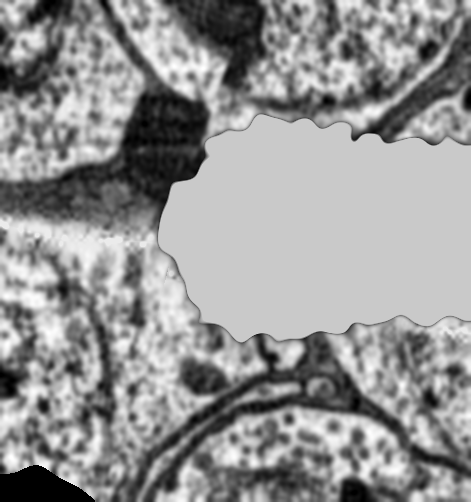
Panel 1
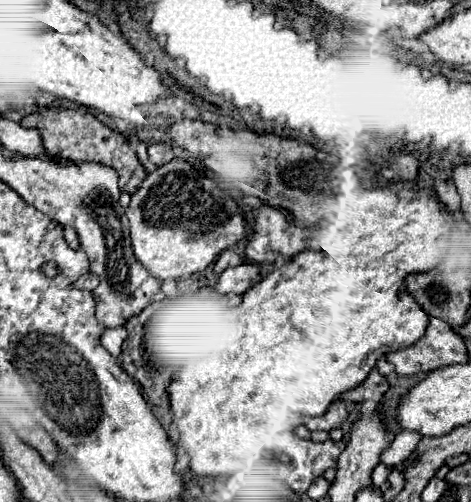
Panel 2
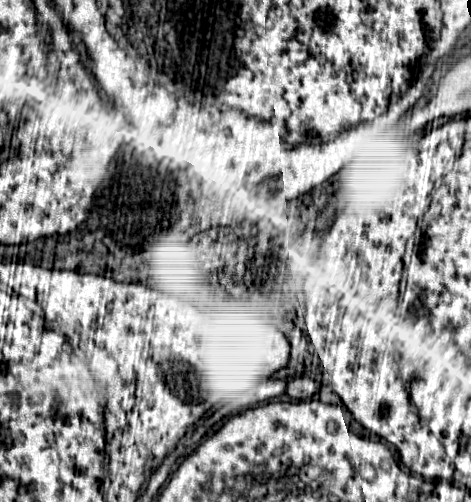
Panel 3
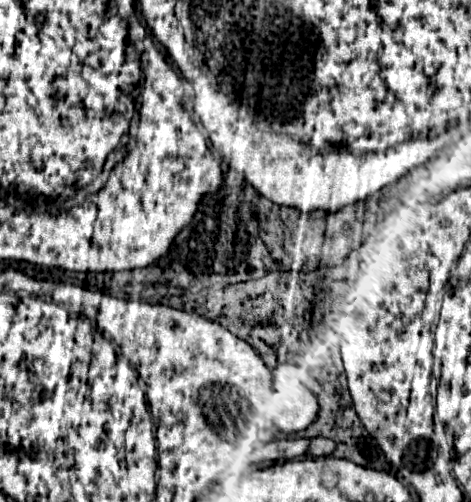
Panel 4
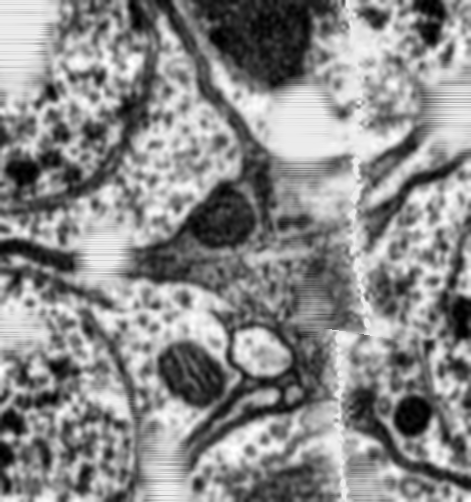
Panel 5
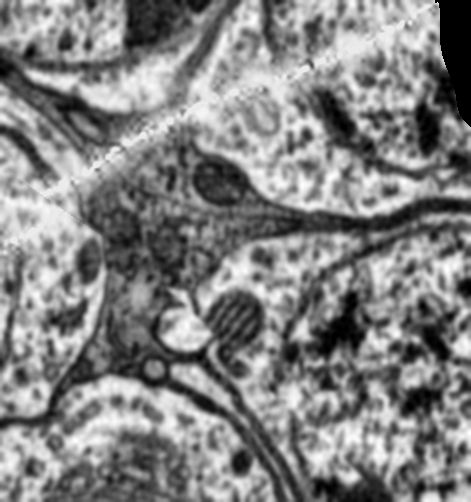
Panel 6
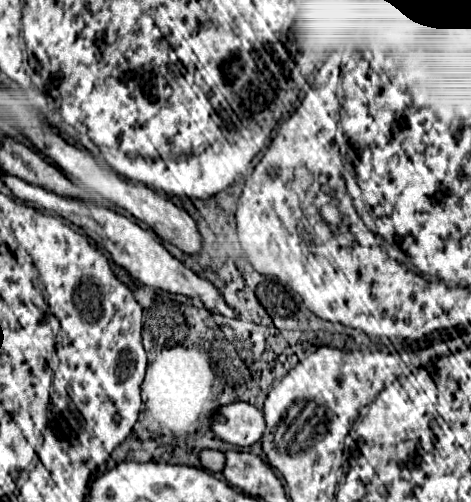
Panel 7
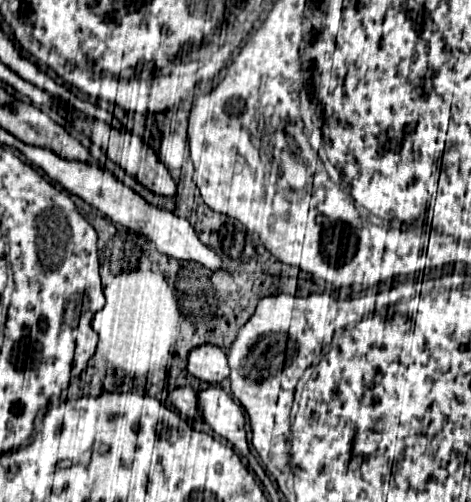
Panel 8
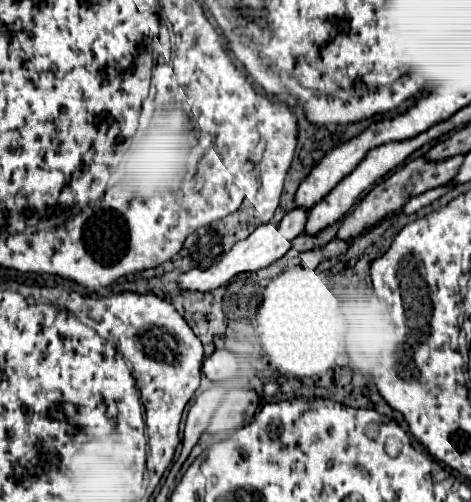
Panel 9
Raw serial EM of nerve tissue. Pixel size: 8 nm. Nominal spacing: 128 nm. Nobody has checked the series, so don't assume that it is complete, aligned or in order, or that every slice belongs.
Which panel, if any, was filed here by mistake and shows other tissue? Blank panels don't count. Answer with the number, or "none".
2

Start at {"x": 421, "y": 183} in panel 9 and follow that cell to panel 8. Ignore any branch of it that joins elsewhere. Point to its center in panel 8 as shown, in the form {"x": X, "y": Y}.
{"x": 25, "y": 122}

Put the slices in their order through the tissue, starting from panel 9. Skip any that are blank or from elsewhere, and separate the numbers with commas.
9, 8, 7, 6, 5, 4, 3, 1

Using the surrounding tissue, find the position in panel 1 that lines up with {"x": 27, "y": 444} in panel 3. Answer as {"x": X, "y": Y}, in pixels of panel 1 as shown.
{"x": 37, "y": 391}

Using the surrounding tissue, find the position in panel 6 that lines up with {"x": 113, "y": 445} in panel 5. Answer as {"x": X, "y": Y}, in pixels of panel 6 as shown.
{"x": 301, "y": 400}

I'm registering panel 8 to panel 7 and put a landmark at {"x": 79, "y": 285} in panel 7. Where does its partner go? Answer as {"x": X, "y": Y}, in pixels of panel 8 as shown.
{"x": 41, "y": 214}

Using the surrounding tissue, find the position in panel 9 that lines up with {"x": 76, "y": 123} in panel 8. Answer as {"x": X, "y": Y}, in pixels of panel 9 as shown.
{"x": 392, "y": 156}

